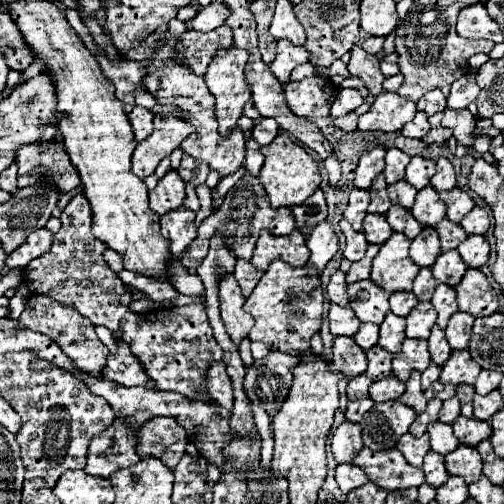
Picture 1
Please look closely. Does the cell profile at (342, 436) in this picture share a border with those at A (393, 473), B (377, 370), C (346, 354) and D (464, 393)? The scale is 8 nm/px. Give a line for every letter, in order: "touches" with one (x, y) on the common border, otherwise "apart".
A: touches (357, 454)
B: apart
C: apart
D: apart

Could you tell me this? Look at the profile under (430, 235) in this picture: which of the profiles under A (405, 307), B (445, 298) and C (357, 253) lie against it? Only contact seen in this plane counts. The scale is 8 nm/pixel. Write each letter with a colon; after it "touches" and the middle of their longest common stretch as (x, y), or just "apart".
A: apart
B: apart
C: apart

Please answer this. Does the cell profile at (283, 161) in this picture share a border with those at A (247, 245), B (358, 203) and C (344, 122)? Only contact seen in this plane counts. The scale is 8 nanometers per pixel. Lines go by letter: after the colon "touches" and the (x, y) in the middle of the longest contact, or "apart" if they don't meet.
A: touches (268, 196)
B: apart
C: apart

